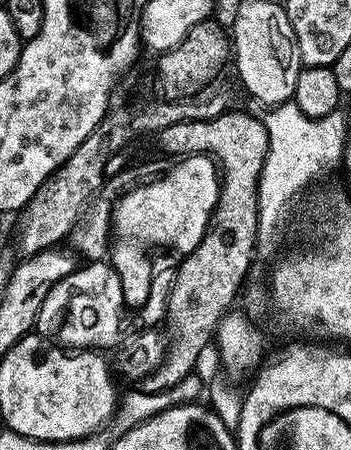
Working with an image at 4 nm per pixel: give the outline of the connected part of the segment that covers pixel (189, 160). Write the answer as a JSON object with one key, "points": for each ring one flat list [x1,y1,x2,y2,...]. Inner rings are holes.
{"points":[[192,153,176,161,175,166,168,168,162,176,143,185,138,186,121,196,114,203,112,212,112,225,115,241,111,248,110,261,116,269,123,286,123,298,128,309,143,307,149,300,151,286,153,284,153,268,149,260,149,254,144,249,153,246,155,248,175,248,180,255,195,250,199,242,205,236,211,214,218,204,220,192,220,177,216,161,204,153]]}

